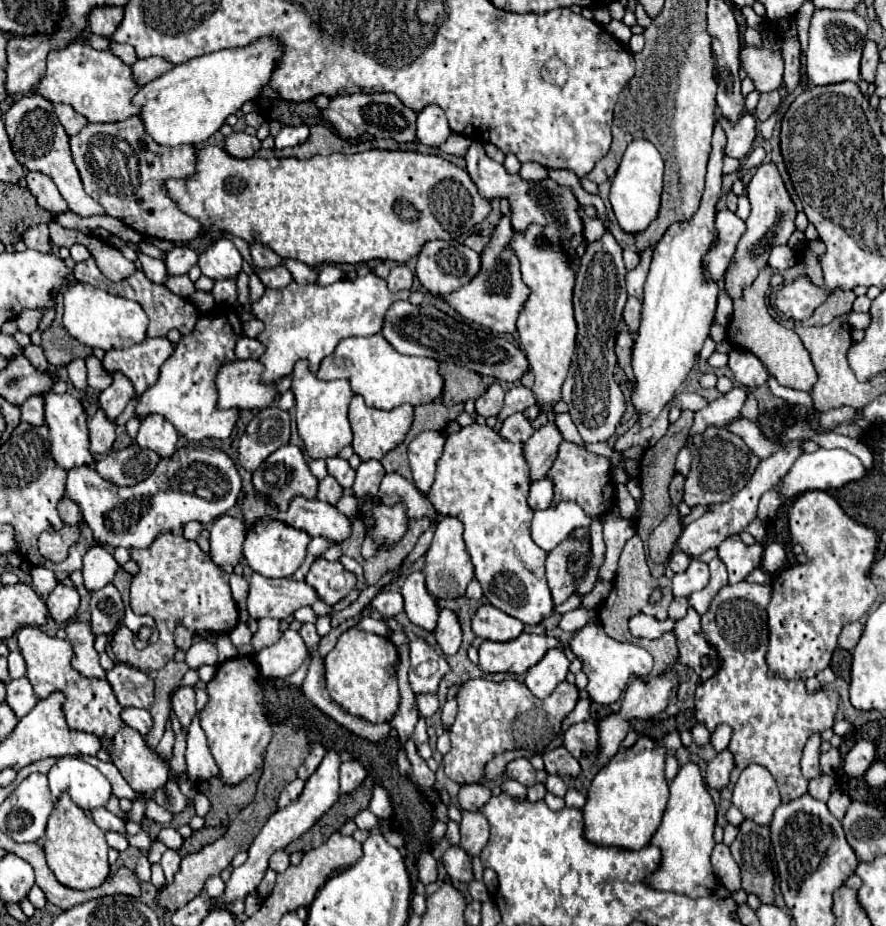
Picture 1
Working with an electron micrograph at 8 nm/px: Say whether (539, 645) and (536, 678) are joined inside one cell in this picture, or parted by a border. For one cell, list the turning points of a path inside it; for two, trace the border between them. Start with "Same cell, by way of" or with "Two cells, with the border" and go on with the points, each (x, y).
Two cells, with the border (525, 675), (531, 667), (537, 665), (545, 657), (549, 649), (562, 649), (570, 662)

